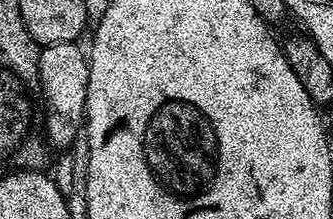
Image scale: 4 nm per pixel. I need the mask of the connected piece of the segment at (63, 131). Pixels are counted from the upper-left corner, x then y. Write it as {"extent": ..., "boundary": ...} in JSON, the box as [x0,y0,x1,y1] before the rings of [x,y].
{"extent":[38,42,89,147],"boundary":[[[61,42],[41,47],[38,55],[38,80],[44,95],[44,106],[46,102],[44,137],[51,147],[70,147],[77,134],[84,130],[89,71],[89,61],[79,51],[76,42]]]}

